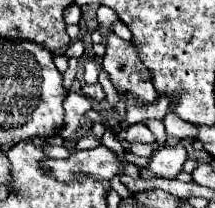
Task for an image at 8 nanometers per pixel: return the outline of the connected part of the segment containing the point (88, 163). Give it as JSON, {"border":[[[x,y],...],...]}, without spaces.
{"border":[[[97,145],[87,151],[75,151],[69,159],[49,159],[41,163],[43,169],[53,171],[53,175],[59,181],[71,181],[73,175],[97,175],[103,181],[113,179],[115,175],[121,175],[125,169],[125,163],[119,159],[115,151],[111,151],[105,145]]]}

